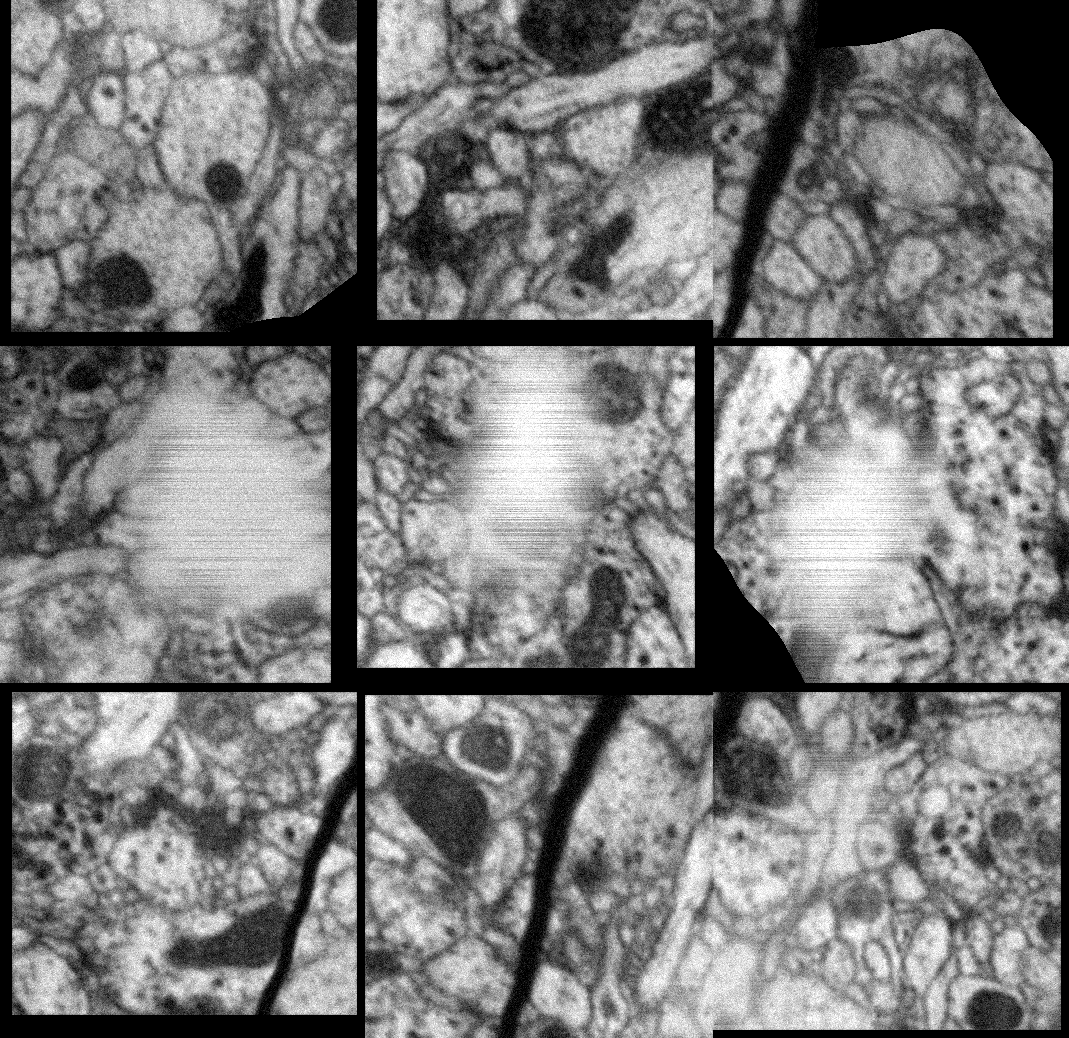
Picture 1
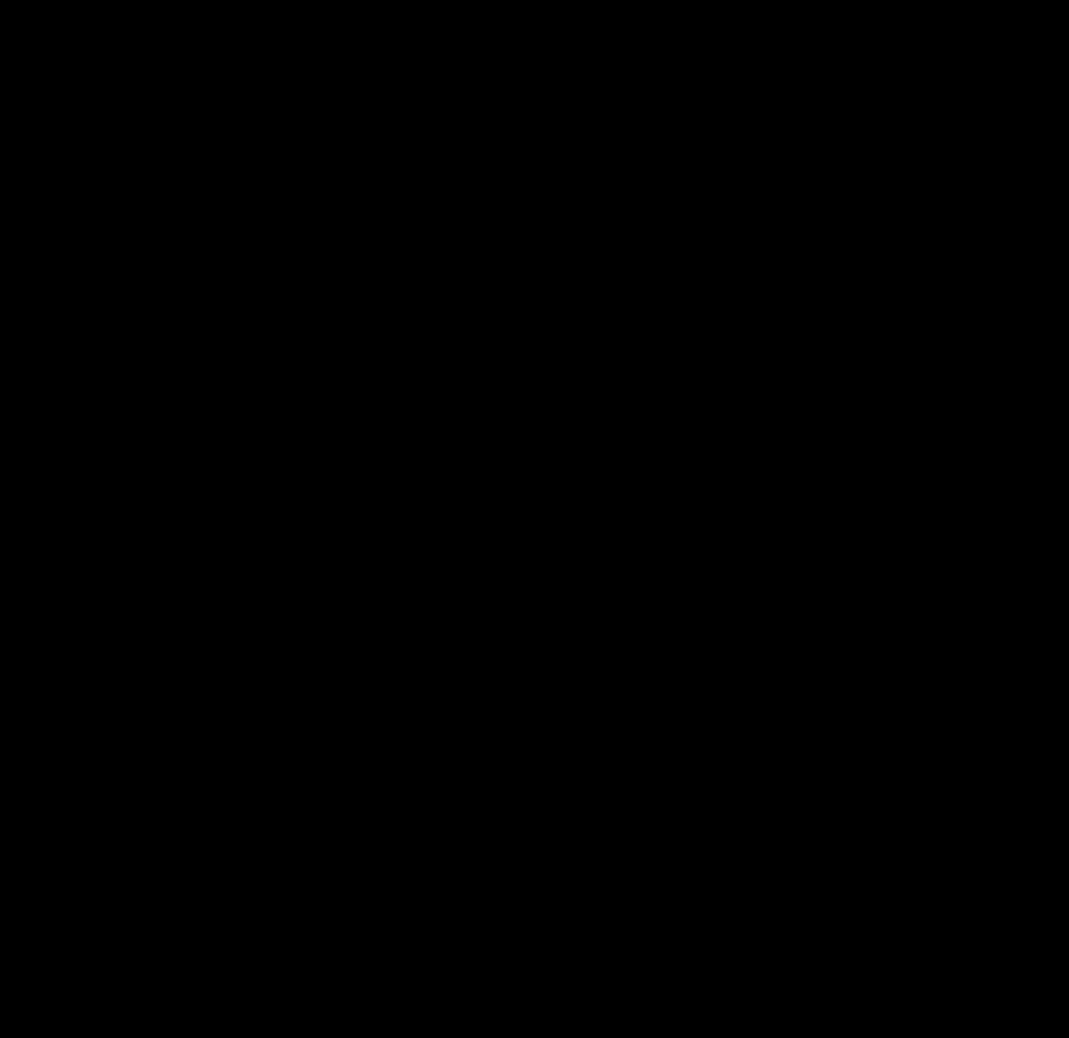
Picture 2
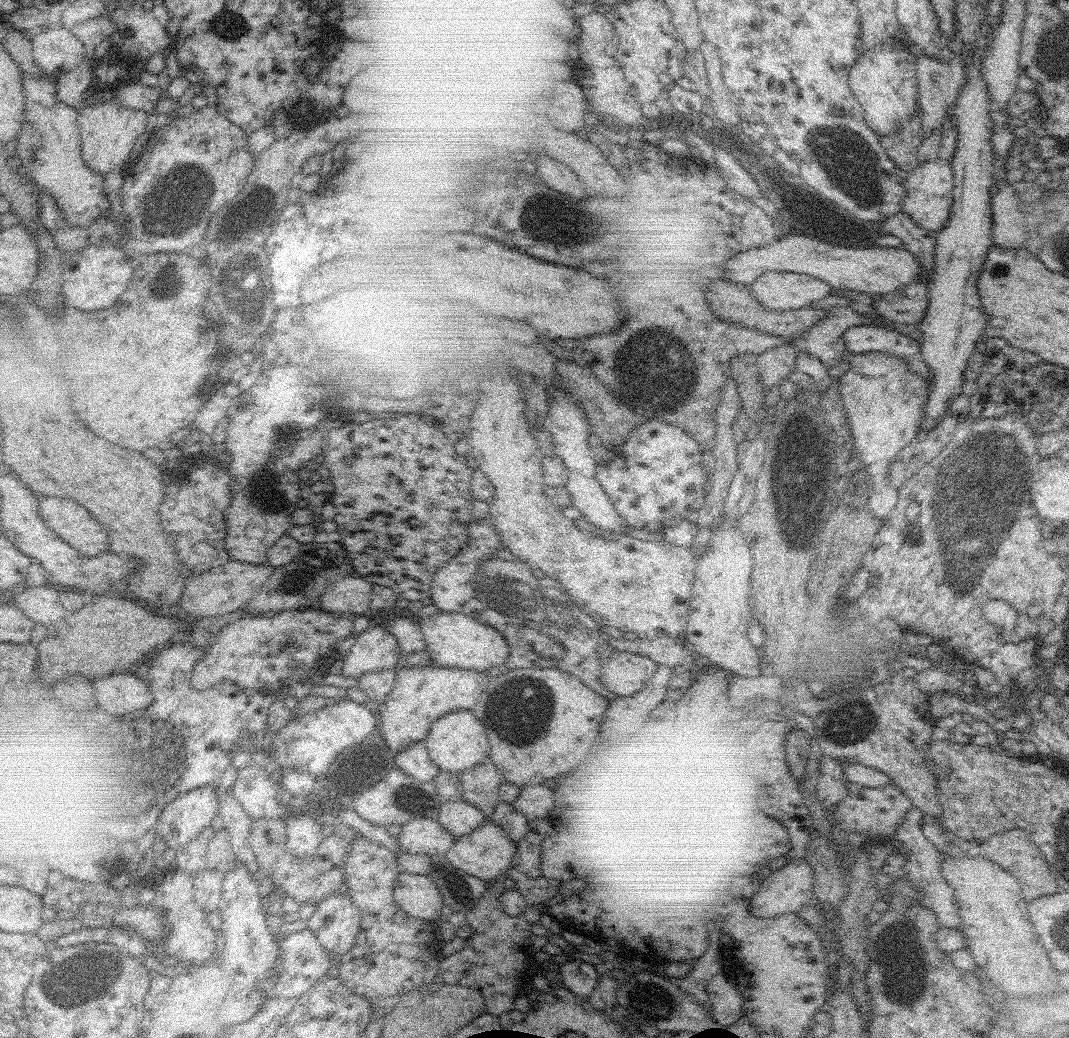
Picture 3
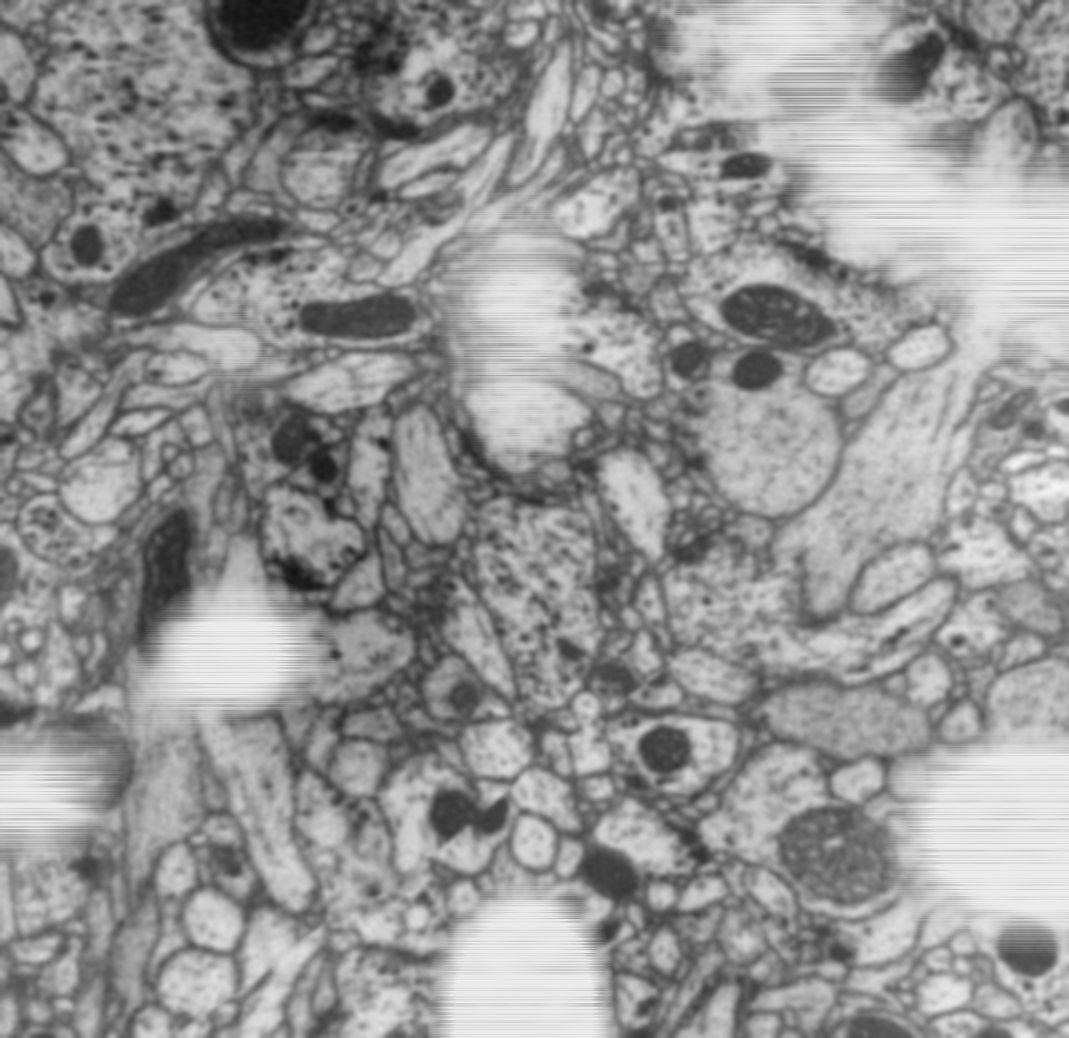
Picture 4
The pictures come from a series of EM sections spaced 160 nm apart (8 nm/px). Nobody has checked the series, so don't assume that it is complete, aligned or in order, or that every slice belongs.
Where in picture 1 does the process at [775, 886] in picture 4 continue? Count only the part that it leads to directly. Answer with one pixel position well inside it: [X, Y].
[879, 848]

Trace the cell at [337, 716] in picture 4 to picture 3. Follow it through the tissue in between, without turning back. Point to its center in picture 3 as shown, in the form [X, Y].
[625, 717]

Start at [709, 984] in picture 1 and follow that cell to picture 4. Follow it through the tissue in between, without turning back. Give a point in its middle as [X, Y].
[1043, 491]

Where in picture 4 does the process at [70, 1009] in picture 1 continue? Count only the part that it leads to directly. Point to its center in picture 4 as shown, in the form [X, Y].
[518, 421]

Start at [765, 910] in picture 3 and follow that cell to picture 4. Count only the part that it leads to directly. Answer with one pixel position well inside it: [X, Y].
[158, 1034]

